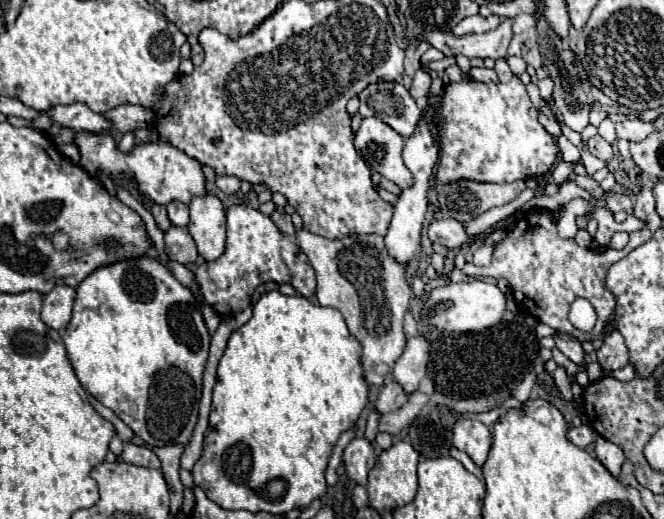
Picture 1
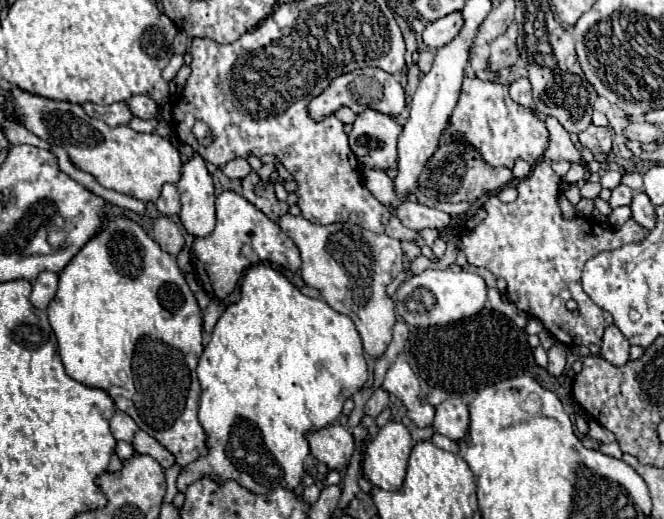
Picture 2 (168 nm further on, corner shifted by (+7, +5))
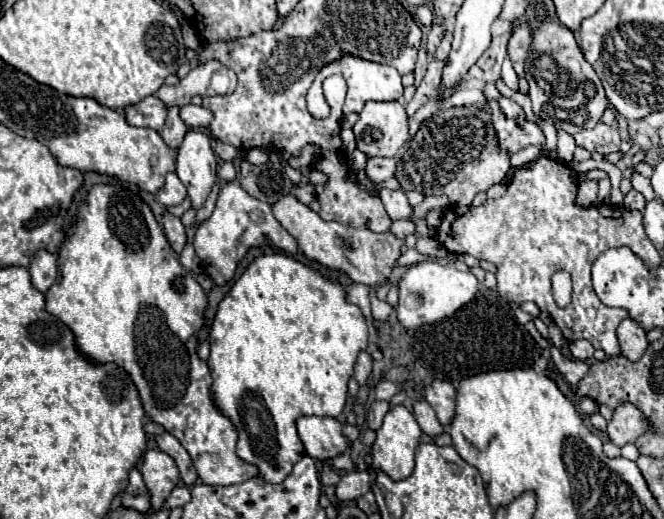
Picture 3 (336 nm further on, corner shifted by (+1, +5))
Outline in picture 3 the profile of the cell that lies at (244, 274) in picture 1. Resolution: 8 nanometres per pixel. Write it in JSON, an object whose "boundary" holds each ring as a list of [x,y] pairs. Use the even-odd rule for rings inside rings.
{"boundary":[[[234,181],[226,183],[218,195],[216,209],[214,209],[212,217],[206,219],[196,231],[196,239],[194,239],[196,255],[200,257],[200,263],[204,265],[204,271],[214,281],[214,285],[222,287],[234,279],[238,263],[254,247],[278,247],[290,255],[298,253],[294,237],[274,219],[272,207],[268,203],[262,203],[262,201],[250,197]],[[254,213],[258,213],[256,221],[252,217]]]}

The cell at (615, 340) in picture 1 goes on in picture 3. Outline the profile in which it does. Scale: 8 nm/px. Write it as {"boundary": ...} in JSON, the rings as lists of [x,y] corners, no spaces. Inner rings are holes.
{"boundary":[[[624,319],[618,325],[618,341],[620,341],[620,351],[628,361],[638,361],[648,347],[646,333],[632,319]]]}

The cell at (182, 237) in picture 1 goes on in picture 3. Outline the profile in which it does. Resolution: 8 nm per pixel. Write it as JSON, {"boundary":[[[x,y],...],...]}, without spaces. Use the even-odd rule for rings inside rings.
{"boundary":[[[164,213],[162,225],[164,225],[164,233],[166,233],[168,243],[172,245],[172,249],[176,253],[180,253],[184,249],[184,245],[186,245],[186,231],[184,231],[182,221],[178,217],[170,215],[170,213]]]}

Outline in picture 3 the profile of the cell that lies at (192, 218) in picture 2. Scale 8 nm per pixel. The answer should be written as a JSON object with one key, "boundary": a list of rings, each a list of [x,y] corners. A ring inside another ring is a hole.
{"boundary":[[[190,129],[176,157],[176,175],[188,189],[192,209],[200,209],[216,181],[216,157],[210,147],[210,137],[204,131]]]}

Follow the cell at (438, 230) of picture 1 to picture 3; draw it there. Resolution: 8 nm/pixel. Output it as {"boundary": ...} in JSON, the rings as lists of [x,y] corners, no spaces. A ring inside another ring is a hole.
{"boundary":[[[382,189],[380,191],[380,199],[390,215],[390,219],[410,219],[412,215],[412,205],[408,203],[406,195],[402,191],[388,191],[388,189]]]}

